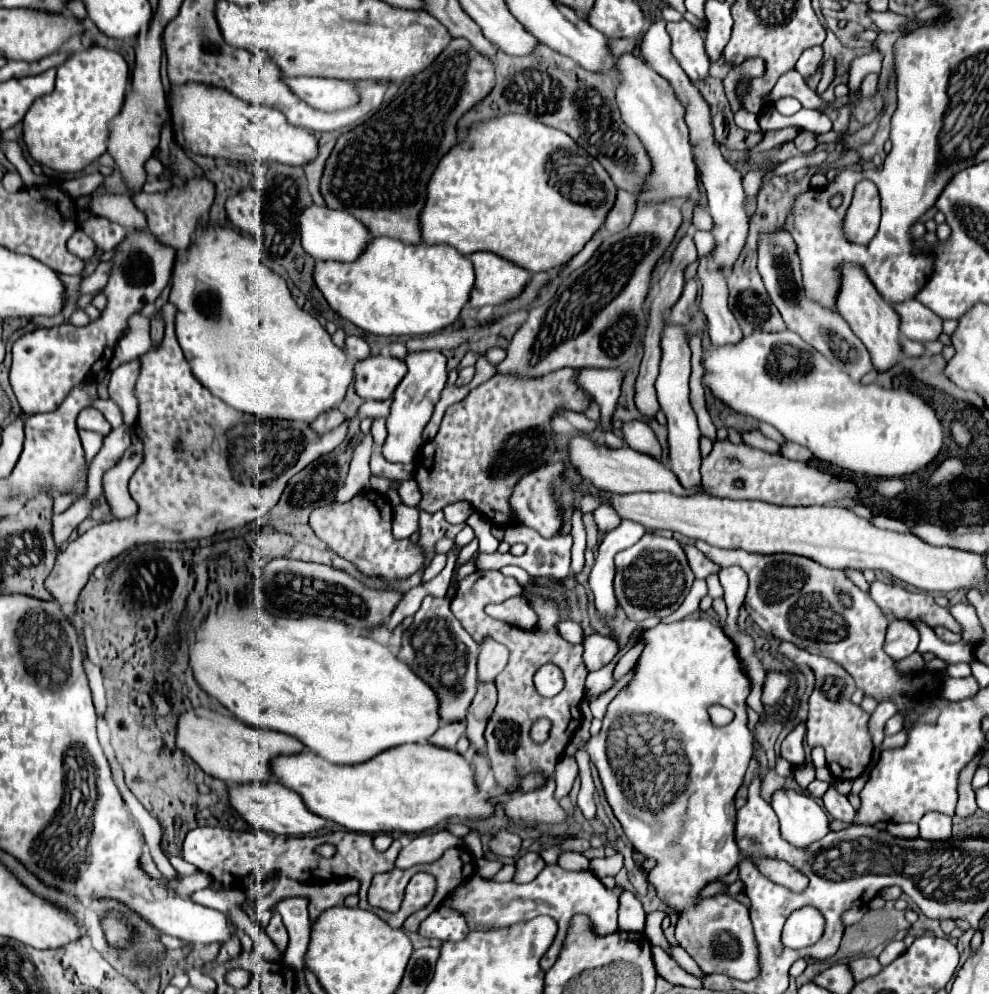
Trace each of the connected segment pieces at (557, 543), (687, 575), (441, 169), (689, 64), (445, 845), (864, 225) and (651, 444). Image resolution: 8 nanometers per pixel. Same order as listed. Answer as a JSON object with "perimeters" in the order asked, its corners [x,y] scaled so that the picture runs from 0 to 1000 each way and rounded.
{"perimeters":[[[[518,529],[516,533],[526,537],[526,543],[522,545],[530,545],[534,549],[534,553],[528,559],[518,559],[518,567],[530,571],[532,575],[536,575],[538,579],[558,579],[562,584],[572,584],[576,579],[576,551],[578,551],[578,537],[566,537],[560,541],[548,541],[544,535],[540,535],[538,531],[528,531],[528,529]]],[[[653,535],[645,547],[623,557],[623,604],[633,620],[641,626],[649,626],[657,620],[671,622],[679,618],[692,606],[700,586],[702,575],[698,575],[692,551],[684,541],[671,541],[663,535]]],[[[512,115],[504,121],[495,121],[495,123],[487,123],[483,127],[479,127],[475,131],[475,137],[467,143],[463,143],[441,167],[435,185],[433,185],[433,201],[429,207],[429,213],[425,215],[425,225],[427,225],[427,239],[429,245],[433,247],[443,247],[443,245],[453,245],[457,249],[461,249],[465,256],[469,258],[477,258],[479,254],[499,254],[520,266],[524,266],[526,270],[532,270],[534,274],[558,274],[560,270],[566,270],[568,266],[574,266],[597,241],[599,237],[611,227],[611,221],[617,213],[617,209],[621,209],[621,201],[625,199],[625,187],[621,185],[621,181],[617,179],[617,175],[609,169],[609,165],[597,157],[590,149],[586,149],[574,135],[560,131],[548,123],[538,121],[536,117],[528,117],[528,115]]],[[[675,22],[673,30],[679,38],[679,54],[684,56],[688,68],[698,76],[700,82],[712,80],[718,70],[718,58],[712,48],[712,38],[700,28],[698,22]]],[[[451,835],[441,837],[441,839],[421,841],[413,851],[408,851],[404,855],[400,871],[402,873],[415,873],[421,869],[435,869],[437,865],[443,865],[453,853],[459,853],[465,849],[467,849],[467,845],[457,841]]],[[[872,181],[866,187],[861,205],[859,205],[859,209],[855,213],[855,221],[851,225],[851,231],[855,233],[855,241],[859,241],[861,245],[878,245],[884,239],[884,233],[888,233],[890,219],[891,207],[888,189],[880,181]]],[[[641,423],[641,425],[633,425],[629,429],[629,443],[633,445],[633,449],[637,449],[639,453],[645,455],[653,455],[657,459],[667,461],[667,447],[663,443],[663,437],[659,435],[659,431],[649,425],[649,423]]]]}

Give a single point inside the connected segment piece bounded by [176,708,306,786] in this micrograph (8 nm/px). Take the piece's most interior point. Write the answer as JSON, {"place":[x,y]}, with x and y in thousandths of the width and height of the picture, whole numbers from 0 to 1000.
{"place":[235,756]}

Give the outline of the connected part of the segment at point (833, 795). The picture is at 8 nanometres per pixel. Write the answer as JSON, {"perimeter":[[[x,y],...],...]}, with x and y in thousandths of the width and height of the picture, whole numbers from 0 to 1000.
{"perimeter":[[[843,787],[839,789],[839,793],[837,793],[835,799],[831,801],[831,805],[833,805],[833,813],[837,815],[837,819],[839,819],[841,823],[851,825],[851,827],[855,827],[855,829],[861,829],[861,827],[863,827],[866,815],[861,813],[857,801],[853,801],[853,799],[849,799],[849,797],[845,795],[845,789],[843,789]]]}

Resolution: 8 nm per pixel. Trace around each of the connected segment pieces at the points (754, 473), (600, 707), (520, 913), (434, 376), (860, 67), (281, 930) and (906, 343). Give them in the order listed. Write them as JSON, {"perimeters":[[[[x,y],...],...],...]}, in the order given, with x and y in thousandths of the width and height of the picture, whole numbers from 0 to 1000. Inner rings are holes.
{"perimeters":[[[[726,443],[718,459],[710,463],[710,487],[714,489],[714,495],[722,499],[770,503],[789,509],[833,509],[851,501],[868,501],[868,491],[861,485],[847,483],[841,477],[831,475],[819,467],[758,451],[756,447],[740,447],[736,443]],[[742,483],[750,483],[752,489],[742,491]]],[[[635,676],[635,678],[633,678],[633,680],[631,680],[631,682],[629,682],[629,684],[627,684],[627,686],[625,686],[625,688],[623,688],[623,690],[621,690],[619,694],[617,694],[617,696],[613,696],[613,698],[607,699],[607,702],[605,702],[605,704],[598,706],[597,712],[601,722],[607,724],[610,723],[614,710],[617,707],[617,704],[619,704],[619,700],[621,700],[621,698],[623,698],[623,696],[625,696],[627,692],[631,692],[631,690],[635,688],[637,680],[639,680],[639,676]]],[[[554,869],[538,887],[534,889],[520,889],[520,887],[497,887],[487,883],[485,879],[479,879],[475,885],[469,885],[455,901],[451,901],[449,911],[459,913],[461,918],[469,920],[475,936],[493,938],[497,934],[514,934],[524,928],[534,928],[542,922],[558,922],[564,928],[564,940],[560,950],[557,950],[552,960],[548,962],[548,976],[552,978],[566,962],[566,956],[570,952],[574,930],[582,920],[593,920],[597,924],[597,930],[601,934],[603,942],[613,942],[617,938],[623,938],[623,915],[625,915],[625,899],[627,893],[615,895],[597,875],[588,877],[574,877],[566,873],[564,869]]],[[[431,352],[431,354],[415,354],[411,358],[413,374],[398,392],[396,398],[396,408],[394,416],[388,425],[388,421],[380,421],[376,425],[376,439],[378,447],[386,449],[386,457],[394,465],[404,465],[404,467],[415,467],[421,463],[429,443],[427,443],[427,433],[433,427],[433,423],[439,416],[439,408],[445,402],[445,394],[451,388],[453,372],[451,372],[451,358],[443,352]],[[392,429],[392,435],[390,435]],[[390,443],[390,445],[388,445]]],[[[882,50],[874,56],[868,56],[859,62],[859,68],[857,68],[857,89],[859,91],[868,91],[872,80],[876,78],[876,74],[880,72],[886,72],[890,74],[890,66],[892,66],[892,58],[894,54],[890,50]]],[[[281,920],[275,922],[275,926],[273,926],[271,934],[269,934],[269,940],[277,946],[277,950],[287,959],[291,951],[292,943],[291,938],[289,938],[289,932],[287,932],[287,928],[285,928],[285,924]]],[[[912,340],[912,350],[914,350],[914,358],[920,358],[920,360],[936,356],[936,350],[930,344],[922,344],[922,342],[916,342],[916,340]]]]}

